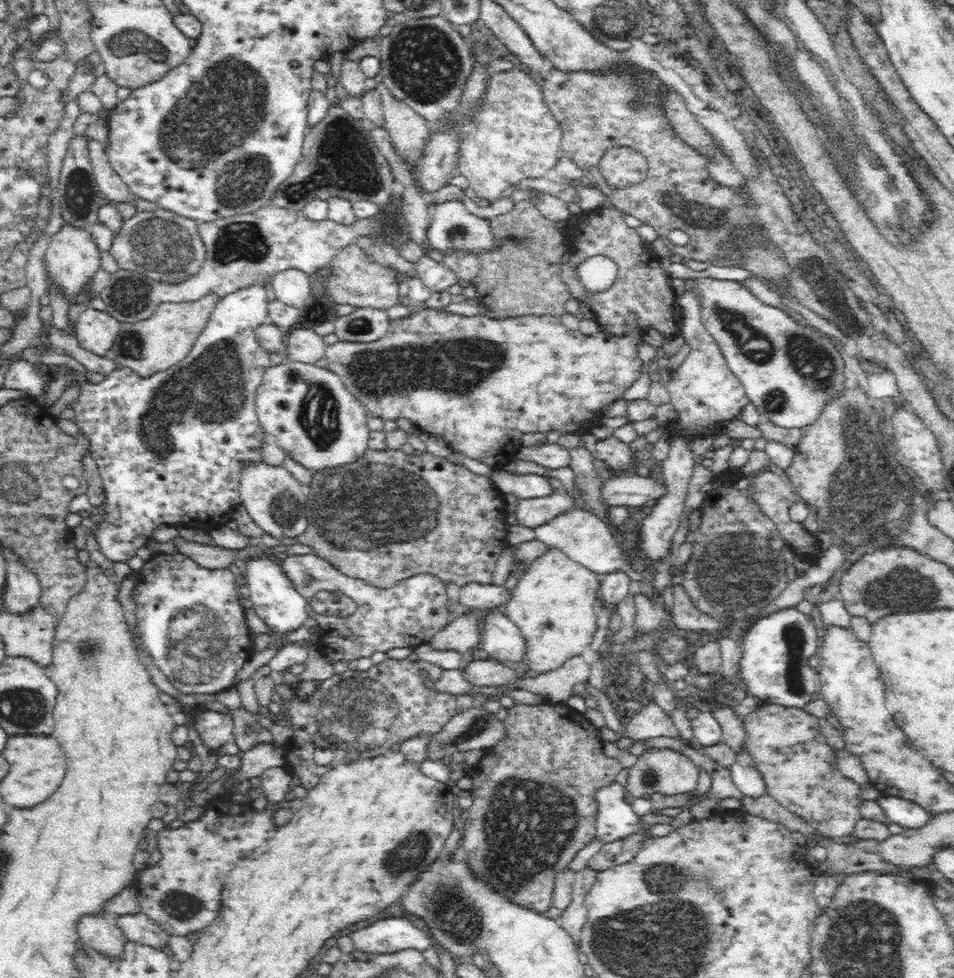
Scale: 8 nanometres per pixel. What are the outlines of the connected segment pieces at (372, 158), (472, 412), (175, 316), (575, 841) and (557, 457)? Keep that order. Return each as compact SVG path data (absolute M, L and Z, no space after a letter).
M332 104L327 108L326 114L317 124L313 124L307 130L302 148L303 156L301 162L296 166L293 174L287 182L278 190L274 207L303 211L304 206L312 200L328 201L337 197L356 202L356 200L370 200L378 206L386 205L392 197L392 185L396 182L390 163L387 158L376 148L376 143L372 140L368 130L364 129L362 121L350 116L341 104Z
M420 307L409 317L390 321L384 338L369 343L338 341L328 345L324 355L326 367L354 391L370 417L384 421L408 418L417 430L442 437L452 450L490 466L501 466L506 462L510 444L523 434L554 430L589 439L591 429L604 417L604 408L620 400L644 374L638 342L635 334L618 340L603 330L585 335L578 329L564 327L560 317L549 315L491 319Z
M208 294L196 302L160 304L151 318L138 323L122 323L122 330L105 357L120 367L133 370L142 378L151 378L158 372L164 372L180 364L190 354L218 301L218 296Z
M565 702L514 703L504 711L507 713L503 721L506 736L485 750L484 757L470 774L473 802L464 810L460 852L467 860L470 858L468 863L480 876L488 876L514 903L544 913L551 907L556 874L568 869L574 856L595 838L597 793L617 782L622 765L602 751L599 730L584 714L569 708Z
M544 443L540 446L522 446L514 457L518 460L531 461L542 467L564 468L571 464L570 449L557 443Z

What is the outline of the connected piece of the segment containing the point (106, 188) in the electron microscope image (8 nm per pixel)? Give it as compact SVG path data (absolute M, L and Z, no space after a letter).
M85 136L89 158L93 168L95 182L100 191L111 201L116 203L129 203L135 205L135 196L130 193L122 178L116 173L114 166L111 166L108 157L107 147L98 140L92 140Z

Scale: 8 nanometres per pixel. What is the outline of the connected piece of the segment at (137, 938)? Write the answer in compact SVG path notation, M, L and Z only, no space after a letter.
M142 912L138 914L121 914L116 918L116 924L127 941L155 946L159 949L168 946L170 936L165 934L158 924Z

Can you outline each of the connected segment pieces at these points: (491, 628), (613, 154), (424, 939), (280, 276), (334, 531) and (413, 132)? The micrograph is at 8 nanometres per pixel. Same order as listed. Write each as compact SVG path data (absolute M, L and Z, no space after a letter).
M485 611L482 620L480 648L486 651L495 661L520 664L527 662L527 643L518 625L505 614L491 614Z
M610 148L602 158L599 172L610 191L622 192L648 179L648 160L636 149Z
M388 918L378 920L372 926L350 933L356 950L374 954L388 954L404 950L424 951L432 947L432 941L408 920Z
M292 268L288 271L278 272L272 278L272 286L278 301L300 310L304 309L306 300L312 294L310 275Z
M369 449L367 454L356 463L340 469L324 470L313 474L313 480L308 487L308 500L306 503L306 515L308 519L307 529L300 533L291 542L304 544L312 548L312 554L328 561L344 576L354 577L358 580L375 586L376 588L388 589L400 583L400 580L418 576L418 574L431 574L437 580L441 580L444 588L458 588L462 590L466 584L477 582L488 584L492 582L492 576L496 576L497 559L501 550L506 547L508 540L508 500L506 495L487 476L472 474L469 470L459 466L449 458L438 458L431 453L423 452L421 456L408 456L400 449L386 449L382 452Z
M378 83L375 89L382 96L383 127L388 131L391 147L404 163L410 163L421 155L431 124L409 106L396 100L384 83Z

